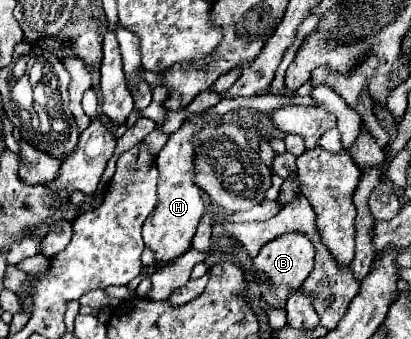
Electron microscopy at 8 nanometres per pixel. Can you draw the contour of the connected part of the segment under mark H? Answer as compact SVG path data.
M193 118L193 120L185 122L177 132L173 132L169 136L165 148L155 158L155 164L159 168L157 206L147 216L147 222L143 224L143 240L145 240L145 246L153 250L157 266L165 266L165 264L175 262L179 256L183 256L191 248L191 242L193 242L193 236L197 232L199 220L205 212L201 190L193 182L195 168L191 166L191 158L193 158L195 146L191 146L191 134L195 134L195 130L201 130L203 126L211 126L211 124L215 126L219 122L199 120L199 118Z

